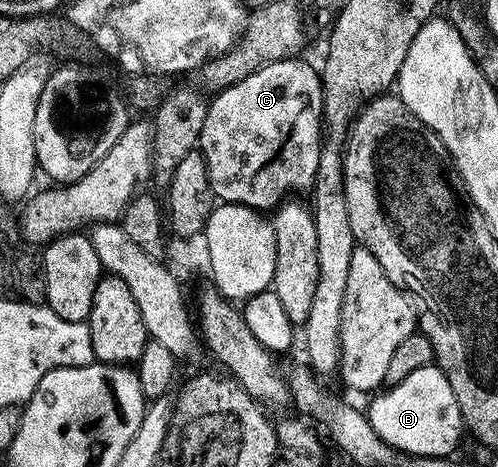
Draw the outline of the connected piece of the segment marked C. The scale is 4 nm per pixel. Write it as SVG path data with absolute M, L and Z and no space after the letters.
M295 57L264 65L209 100L197 150L201 151L206 162L210 190L214 192L215 200L243 203L266 213L283 202L289 191L309 192L313 188L314 179L318 176L320 153L324 150L324 100L319 72L302 61Z

